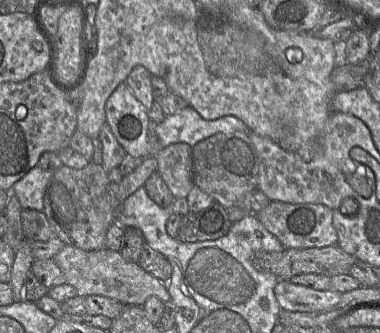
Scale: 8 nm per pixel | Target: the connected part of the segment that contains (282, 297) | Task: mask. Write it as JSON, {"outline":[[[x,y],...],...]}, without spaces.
{"outline":[[[279,280],[274,287],[274,294],[280,307],[292,312],[322,312],[333,309],[341,299],[340,292],[315,290],[289,280]]]}

